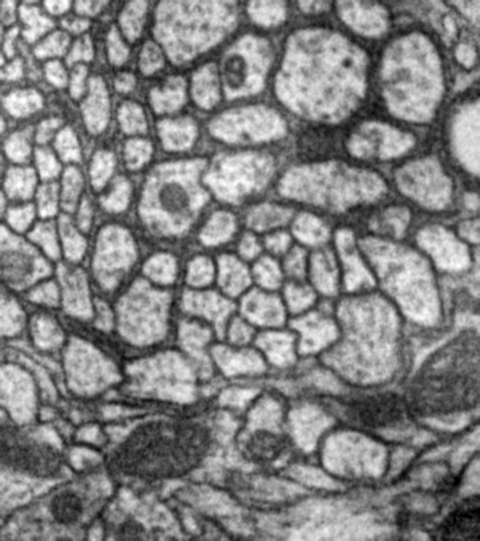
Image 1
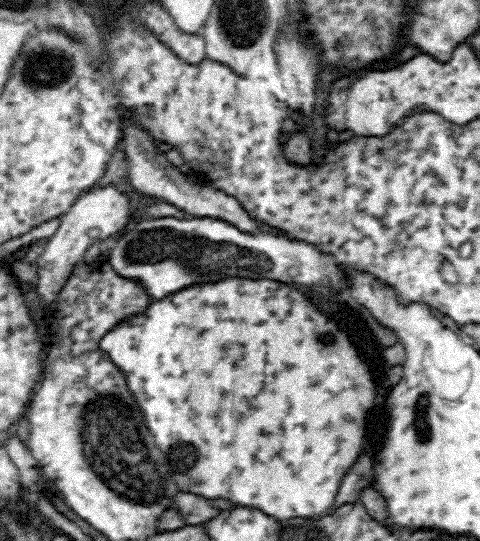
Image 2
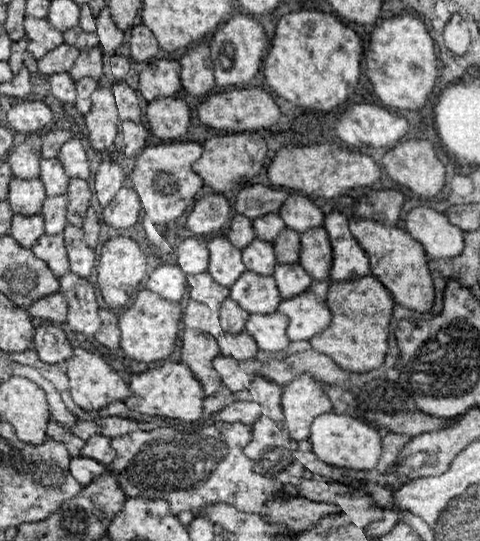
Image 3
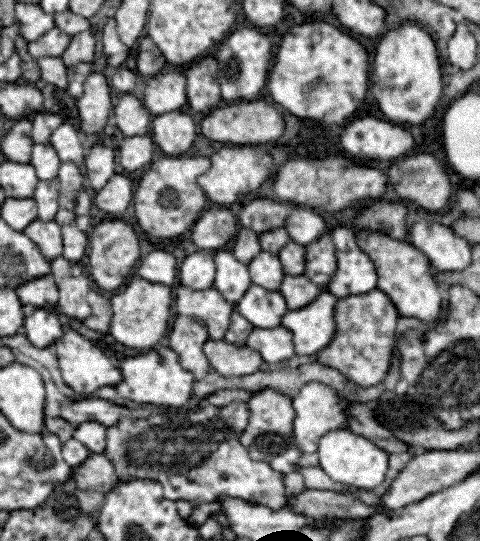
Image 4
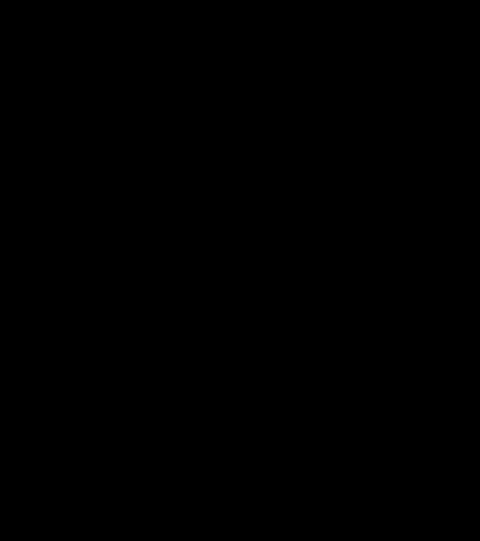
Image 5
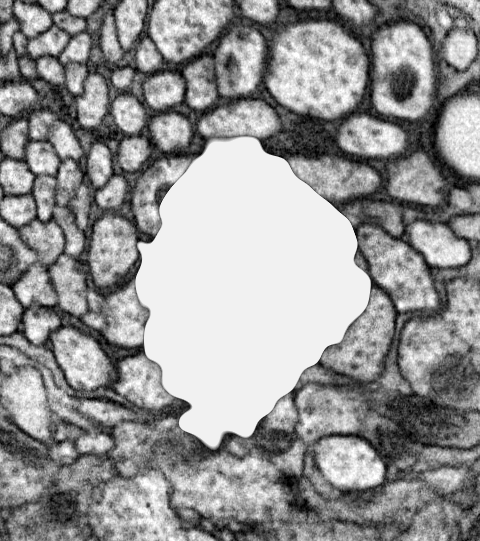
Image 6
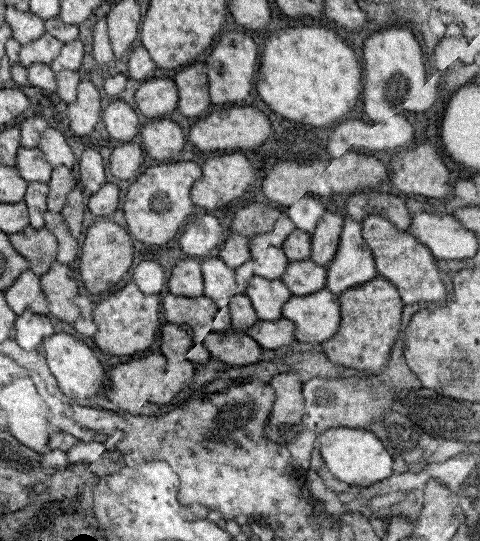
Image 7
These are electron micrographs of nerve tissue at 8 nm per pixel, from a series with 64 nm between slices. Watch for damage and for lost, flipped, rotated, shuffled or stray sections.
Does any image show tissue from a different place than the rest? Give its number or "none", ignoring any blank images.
2

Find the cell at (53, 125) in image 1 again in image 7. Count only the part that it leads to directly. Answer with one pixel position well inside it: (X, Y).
(32, 127)

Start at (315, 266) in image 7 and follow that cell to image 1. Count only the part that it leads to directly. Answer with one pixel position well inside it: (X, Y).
(299, 298)

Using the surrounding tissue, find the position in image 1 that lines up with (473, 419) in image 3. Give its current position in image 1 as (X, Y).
(479, 434)

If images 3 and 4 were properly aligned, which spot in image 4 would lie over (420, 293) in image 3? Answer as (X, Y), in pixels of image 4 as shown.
(427, 308)

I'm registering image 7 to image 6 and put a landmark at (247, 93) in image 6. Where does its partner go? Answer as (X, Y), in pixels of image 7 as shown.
(240, 101)

